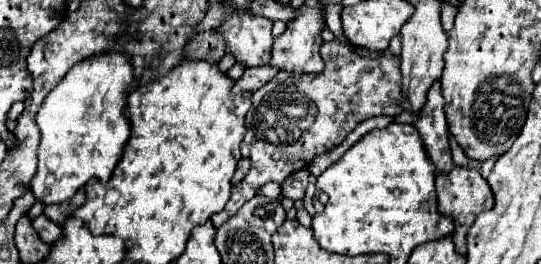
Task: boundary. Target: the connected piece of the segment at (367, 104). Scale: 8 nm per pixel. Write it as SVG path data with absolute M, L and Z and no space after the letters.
M334 39L332 43L322 45L322 59L324 59L324 71L322 73L282 73L268 81L264 87L252 93L252 107L246 117L246 135L244 143L248 143L250 149L250 161L252 167L244 181L232 187L232 197L226 203L226 207L212 217L214 227L220 227L230 215L238 213L238 209L254 197L256 189L268 181L284 183L292 173L300 171L304 165L308 165L316 155L330 151L338 147L350 131L354 131L356 125L362 121L374 117L374 115L400 115L402 109L402 75L400 75L400 59L396 55L384 55L380 59L368 59L354 53L348 45Z

